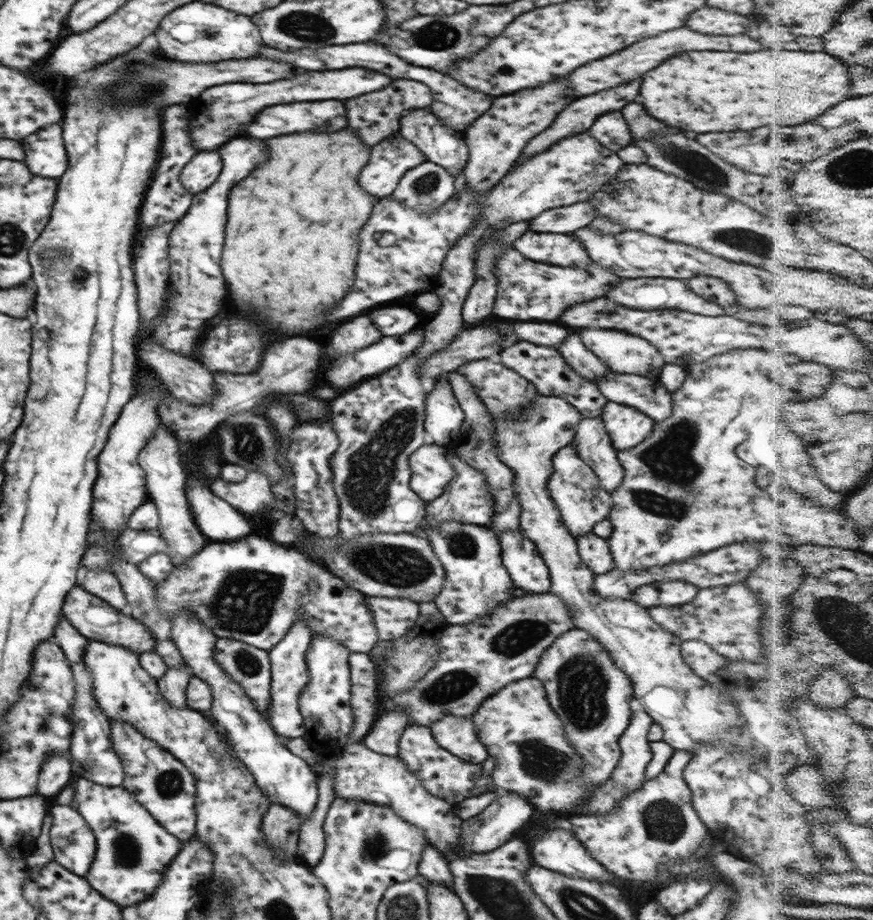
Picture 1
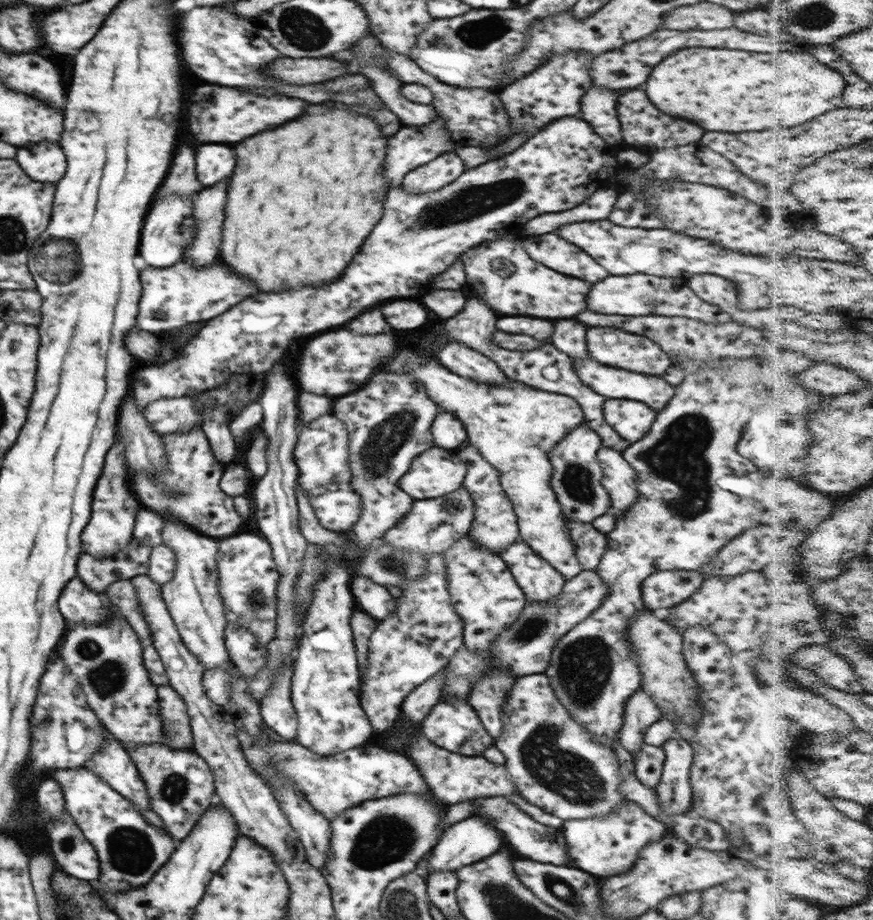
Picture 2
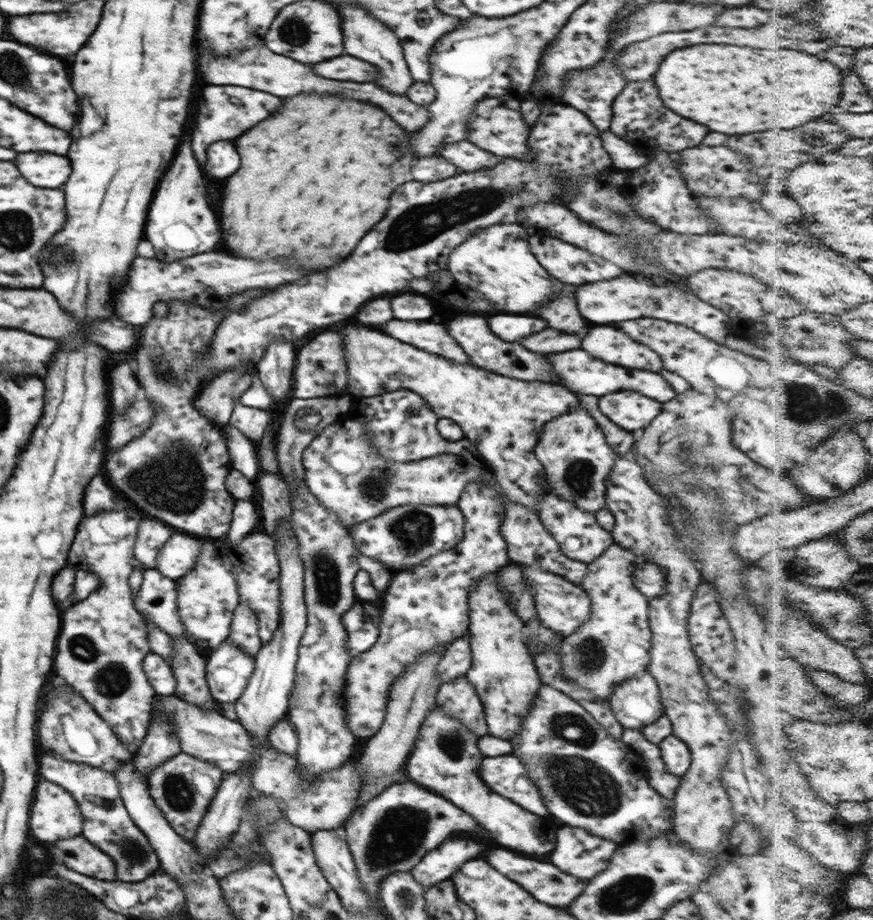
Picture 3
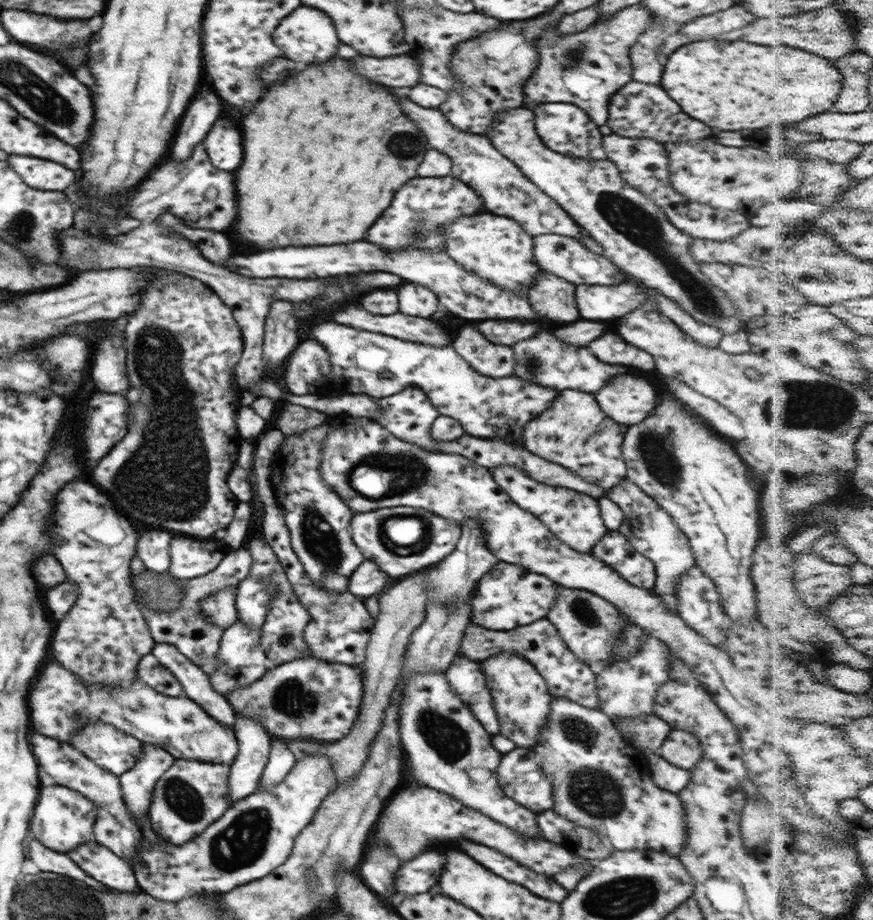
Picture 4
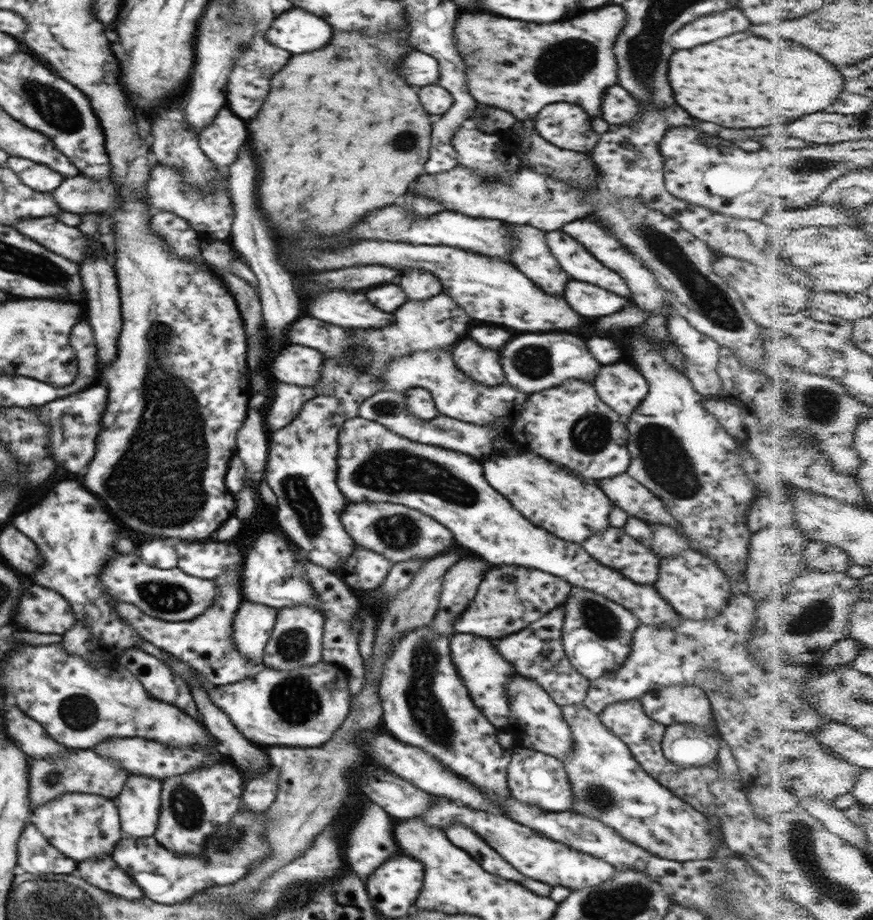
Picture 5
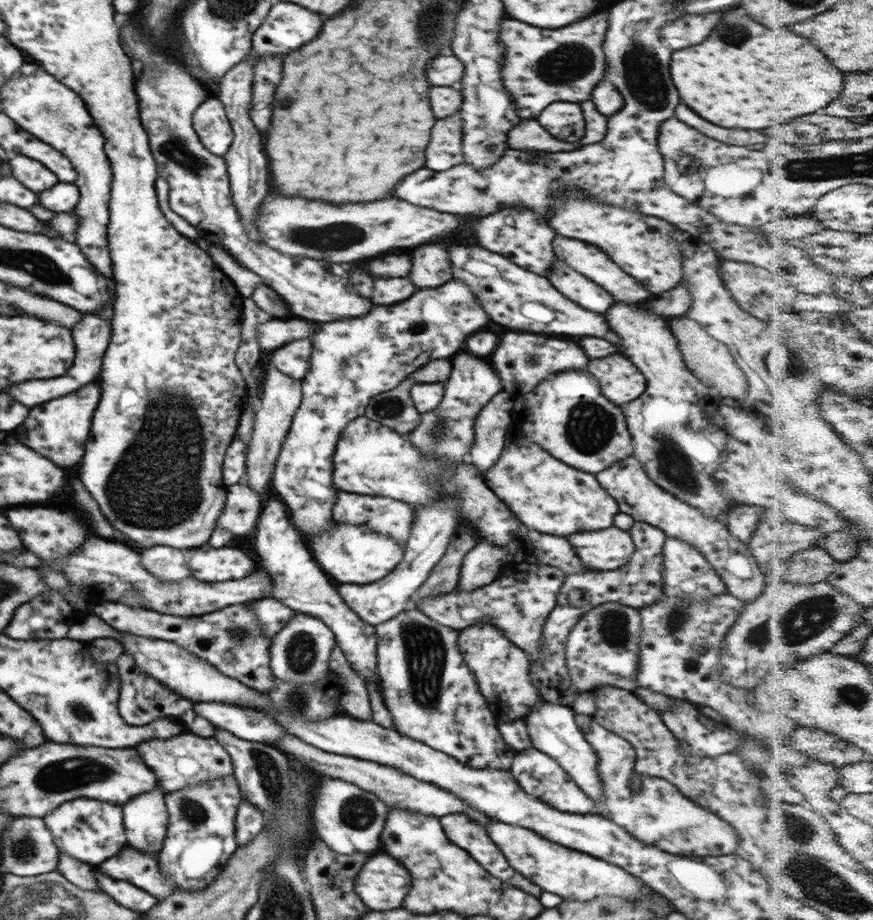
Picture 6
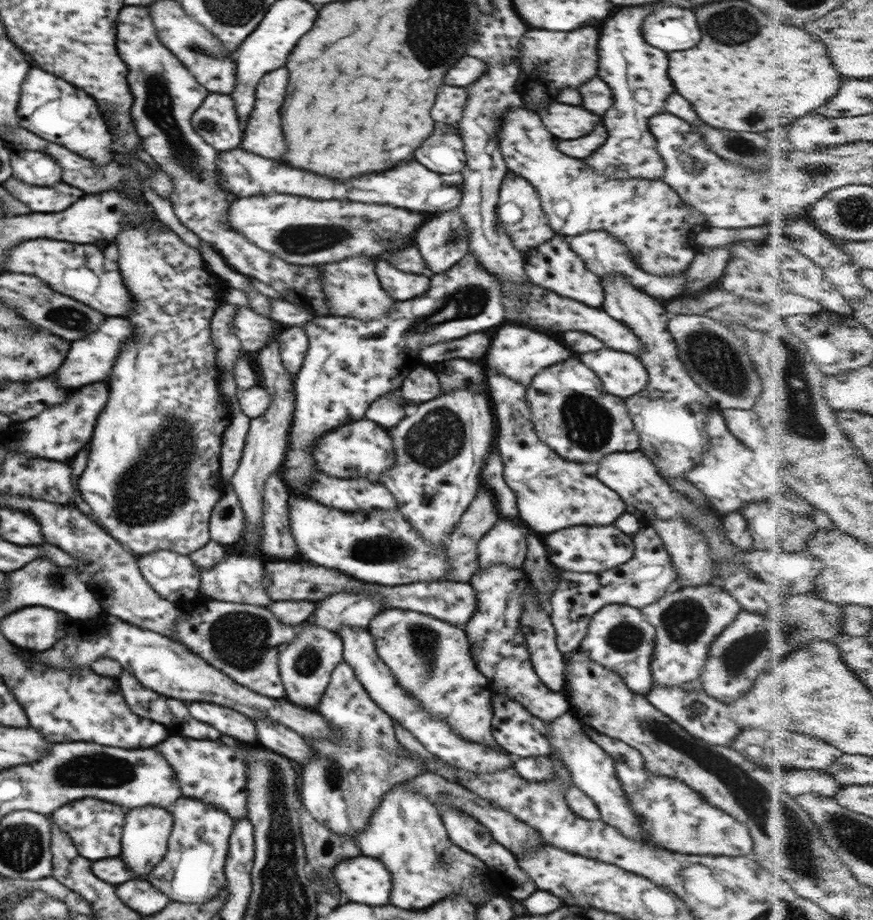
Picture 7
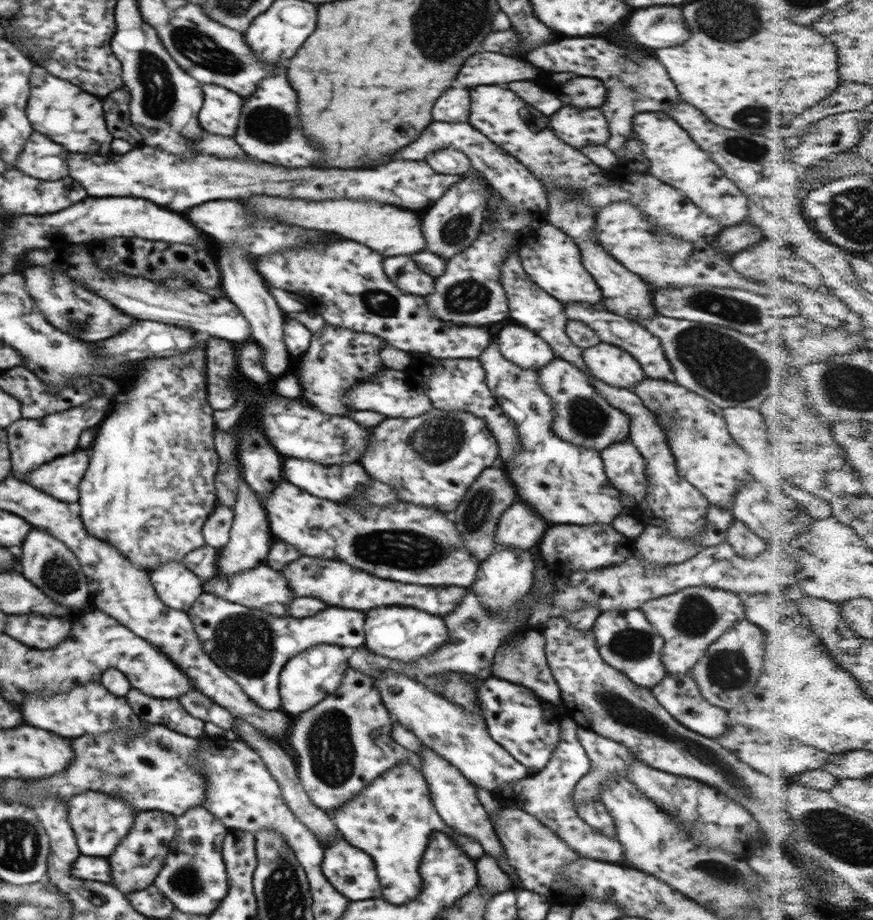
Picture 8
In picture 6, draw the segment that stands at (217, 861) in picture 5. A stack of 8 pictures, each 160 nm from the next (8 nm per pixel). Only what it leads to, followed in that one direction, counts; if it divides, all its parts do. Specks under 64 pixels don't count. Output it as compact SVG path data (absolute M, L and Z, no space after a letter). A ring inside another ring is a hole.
M128 844L117 856L98 865L98 869L109 877L125 880L145 890L160 901L175 891L171 880L159 871L157 856L136 850Z

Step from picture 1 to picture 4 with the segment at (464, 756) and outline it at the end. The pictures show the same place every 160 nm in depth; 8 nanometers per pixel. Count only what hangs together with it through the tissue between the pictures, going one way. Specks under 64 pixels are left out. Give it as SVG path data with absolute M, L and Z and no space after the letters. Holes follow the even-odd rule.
M456 656L444 672L451 689L460 700L473 712L478 722L492 736L497 735L500 725L494 710L491 689L487 687L482 662L468 657Z

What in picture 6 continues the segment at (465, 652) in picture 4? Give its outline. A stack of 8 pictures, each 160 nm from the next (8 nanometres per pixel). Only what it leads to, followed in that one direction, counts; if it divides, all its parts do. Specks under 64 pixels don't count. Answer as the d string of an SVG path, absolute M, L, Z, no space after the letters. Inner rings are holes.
M636 521L627 531L635 545L634 553L626 566L618 570L587 570L578 574L566 574L564 585L558 590L556 606L549 612L543 624L543 643L540 663L530 661L529 677L542 698L549 703L571 706L579 697L579 690L570 678L566 665L565 642L571 628L591 608L605 602L618 601L620 606L630 607L630 612L652 605L664 598L663 545L666 534L647 522Z

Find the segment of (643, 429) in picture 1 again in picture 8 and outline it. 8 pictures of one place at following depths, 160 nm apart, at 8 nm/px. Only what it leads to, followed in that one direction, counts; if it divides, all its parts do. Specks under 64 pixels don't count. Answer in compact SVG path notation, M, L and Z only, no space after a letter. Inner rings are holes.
M601 342L583 349L582 358L591 375L608 386L632 389L646 377L642 365L613 344Z

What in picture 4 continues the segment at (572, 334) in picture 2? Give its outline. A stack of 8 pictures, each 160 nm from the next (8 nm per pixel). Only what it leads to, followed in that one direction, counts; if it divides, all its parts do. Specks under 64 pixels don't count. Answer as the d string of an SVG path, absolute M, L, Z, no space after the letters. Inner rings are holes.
M540 272L536 276L536 284L528 292L530 306L544 318L554 322L574 322L578 320L578 308L576 308L576 296L574 296L574 284Z

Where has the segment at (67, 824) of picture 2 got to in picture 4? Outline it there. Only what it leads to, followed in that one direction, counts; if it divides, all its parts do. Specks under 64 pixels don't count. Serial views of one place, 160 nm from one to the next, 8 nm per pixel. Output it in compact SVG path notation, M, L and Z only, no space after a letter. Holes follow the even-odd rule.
M96 841L81 844L67 855L95 881L114 892L139 892L135 872L122 857Z

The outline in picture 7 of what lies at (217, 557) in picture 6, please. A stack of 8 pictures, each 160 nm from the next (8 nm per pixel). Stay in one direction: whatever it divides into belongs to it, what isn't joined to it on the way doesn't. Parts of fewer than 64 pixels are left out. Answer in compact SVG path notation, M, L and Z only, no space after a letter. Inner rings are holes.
M225 554L211 569L202 569L199 594L212 600L222 602L246 603L249 605L266 607L274 600L268 597L264 587L265 564L259 559L246 558L238 554Z

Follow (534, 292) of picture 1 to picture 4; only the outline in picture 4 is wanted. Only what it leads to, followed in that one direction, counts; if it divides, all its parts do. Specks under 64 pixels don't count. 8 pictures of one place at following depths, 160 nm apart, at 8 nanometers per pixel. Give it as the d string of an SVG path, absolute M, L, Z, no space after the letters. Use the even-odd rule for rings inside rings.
M488 212L461 216L454 224L443 227L441 233L445 234L445 251L452 260L468 272L482 276L482 280L489 280L510 292L526 294L534 282L534 276L540 272L533 255L533 236L510 217Z

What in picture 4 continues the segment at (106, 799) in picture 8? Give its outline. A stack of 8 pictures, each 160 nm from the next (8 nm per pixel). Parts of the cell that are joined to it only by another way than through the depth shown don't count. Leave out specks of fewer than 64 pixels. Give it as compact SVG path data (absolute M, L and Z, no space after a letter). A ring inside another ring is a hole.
M41 786L39 789L40 801L36 803L29 824L32 826L34 836L46 848L59 853L73 851L81 844L94 841L93 826L96 811L92 801L74 789L60 786Z

